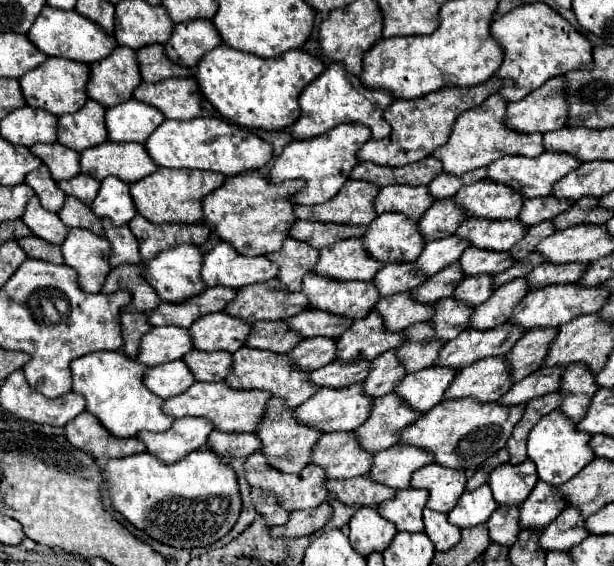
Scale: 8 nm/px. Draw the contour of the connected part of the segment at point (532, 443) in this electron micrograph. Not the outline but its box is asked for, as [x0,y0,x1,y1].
[528,410,596,486]

